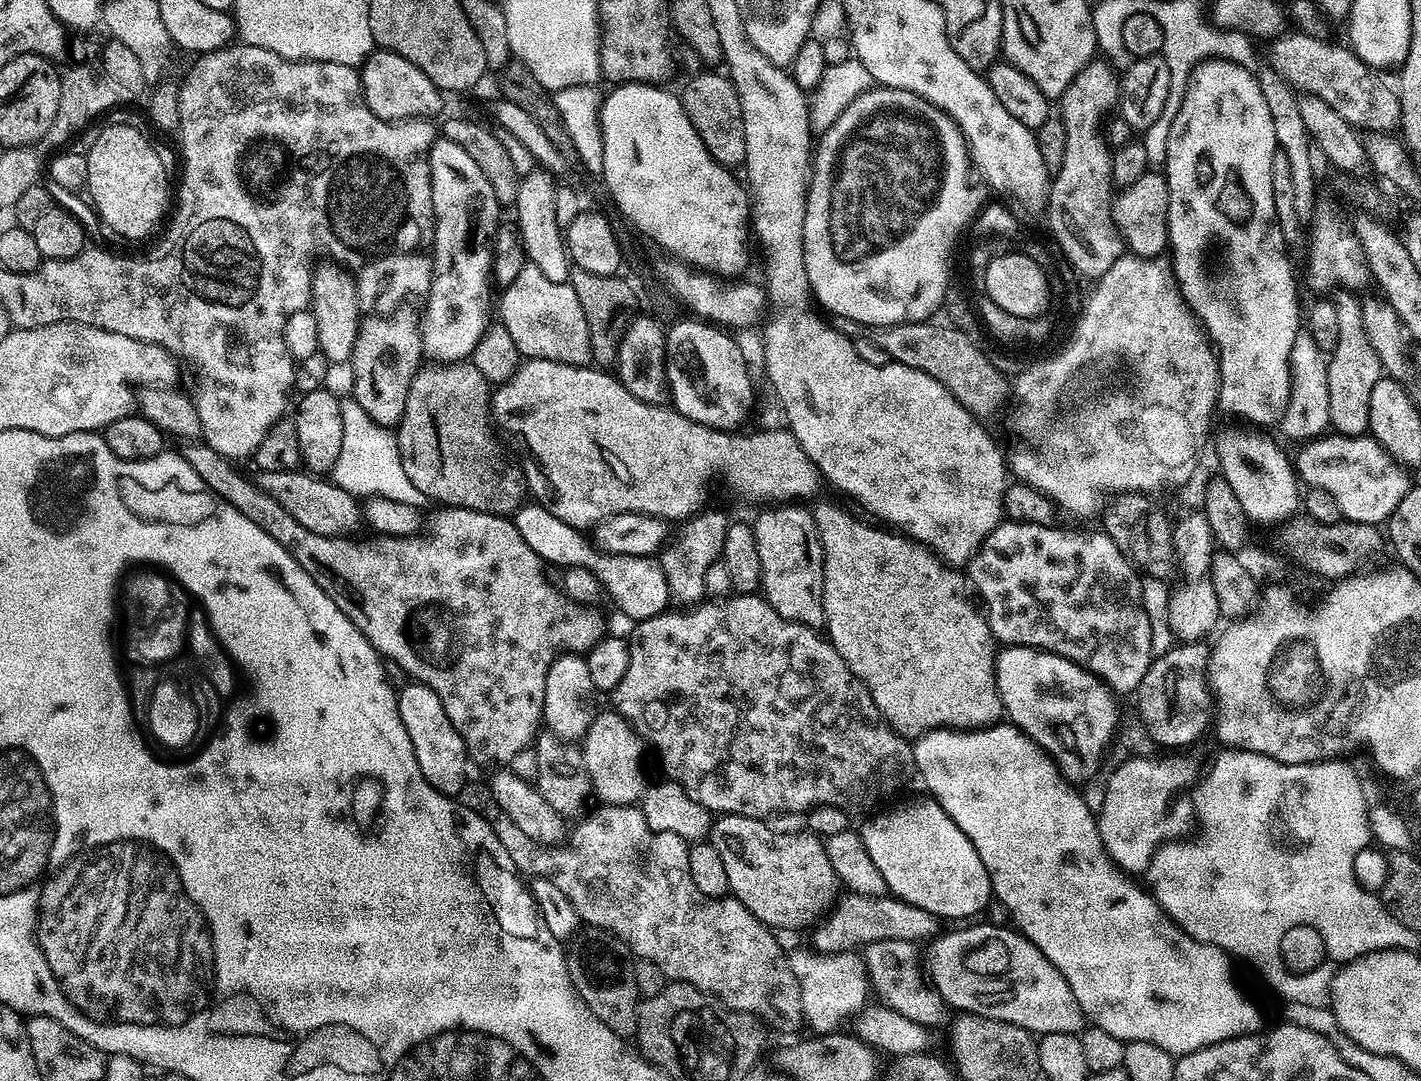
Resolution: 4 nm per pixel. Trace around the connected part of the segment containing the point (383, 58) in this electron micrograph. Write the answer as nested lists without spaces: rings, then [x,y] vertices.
[[[373,51],[359,69],[359,74],[366,106],[383,120],[399,122],[436,118],[444,104],[445,97],[440,89],[434,86],[434,82],[430,82],[430,78],[426,78],[426,74],[418,70],[418,66],[406,62],[406,58],[402,58],[396,52]]]

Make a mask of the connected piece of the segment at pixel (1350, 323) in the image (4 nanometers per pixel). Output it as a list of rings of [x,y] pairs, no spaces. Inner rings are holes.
[[[1340,290],[1335,293],[1334,303],[1338,310],[1338,346],[1327,357],[1328,385],[1330,386],[1330,418],[1329,425],[1341,436],[1362,436],[1368,432],[1370,422],[1370,393],[1374,390],[1374,382],[1382,379],[1382,369],[1378,354],[1374,354],[1374,346],[1370,346],[1370,338],[1366,338],[1366,330],[1362,322],[1363,303],[1355,300],[1353,293]]]

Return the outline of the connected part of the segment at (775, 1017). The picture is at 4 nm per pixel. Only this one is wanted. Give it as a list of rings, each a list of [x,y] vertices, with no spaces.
[[[487,783],[465,784],[458,799],[461,804],[478,813],[494,830],[494,834],[498,834],[498,842],[506,846],[506,854],[510,854],[517,872],[528,878],[554,882],[554,886],[558,886],[558,890],[570,898],[585,925],[617,936],[628,945],[633,957],[654,962],[654,966],[658,966],[658,970],[662,970],[669,981],[689,984],[699,992],[707,992],[709,997],[719,1000],[728,1008],[755,1016],[769,1029],[796,1032],[800,1027],[805,1027],[802,990],[798,986],[791,959],[786,952],[784,956],[776,941],[777,933],[754,918],[754,914],[750,914],[742,902],[734,898],[715,900],[702,894],[702,890],[694,886],[694,878],[690,878],[689,841],[678,834],[652,831],[639,807],[626,804],[600,806],[593,816],[583,817],[580,845],[568,848],[540,844],[523,830],[518,830],[518,826],[510,822],[510,814],[498,806]]]

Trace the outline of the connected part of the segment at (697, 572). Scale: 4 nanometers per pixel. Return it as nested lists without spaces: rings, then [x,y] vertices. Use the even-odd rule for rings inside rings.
[[[701,510],[695,516],[683,521],[680,533],[673,535],[665,543],[658,559],[662,574],[666,578],[668,598],[676,606],[695,606],[705,599],[706,570],[724,555],[726,530],[730,520],[720,512]]]

